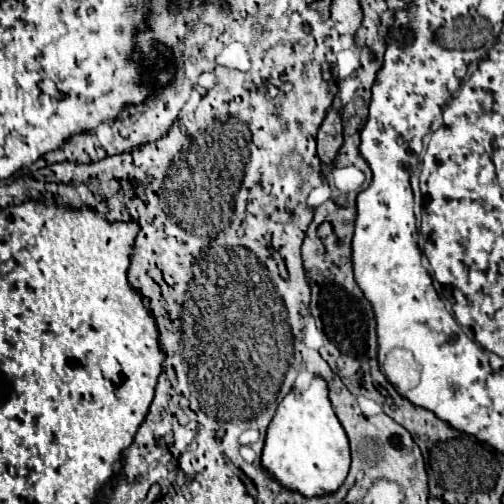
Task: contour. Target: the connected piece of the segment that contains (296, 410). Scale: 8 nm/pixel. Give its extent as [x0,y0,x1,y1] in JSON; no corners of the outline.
[260,376,350,498]

